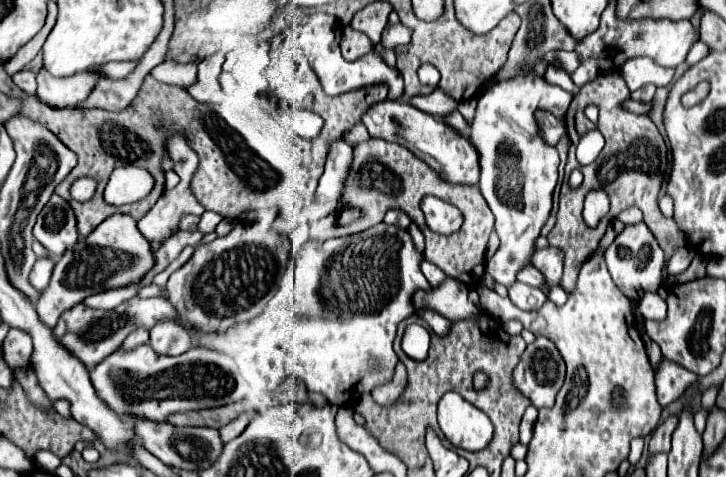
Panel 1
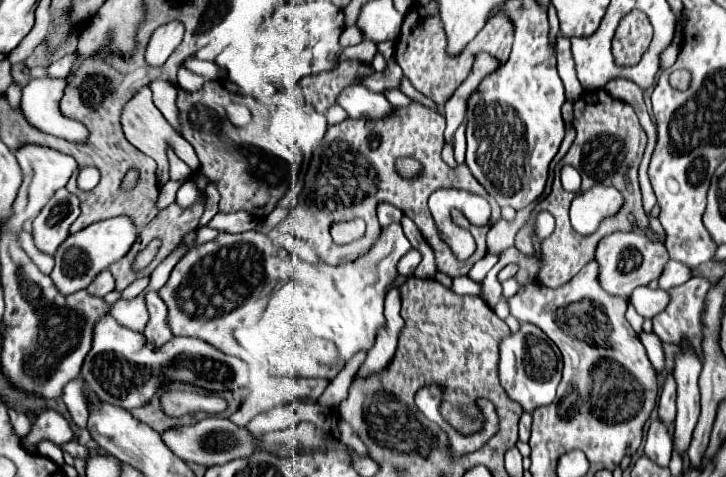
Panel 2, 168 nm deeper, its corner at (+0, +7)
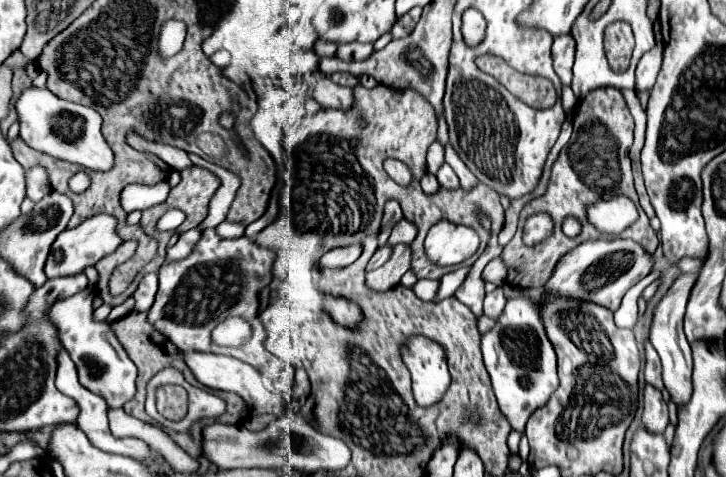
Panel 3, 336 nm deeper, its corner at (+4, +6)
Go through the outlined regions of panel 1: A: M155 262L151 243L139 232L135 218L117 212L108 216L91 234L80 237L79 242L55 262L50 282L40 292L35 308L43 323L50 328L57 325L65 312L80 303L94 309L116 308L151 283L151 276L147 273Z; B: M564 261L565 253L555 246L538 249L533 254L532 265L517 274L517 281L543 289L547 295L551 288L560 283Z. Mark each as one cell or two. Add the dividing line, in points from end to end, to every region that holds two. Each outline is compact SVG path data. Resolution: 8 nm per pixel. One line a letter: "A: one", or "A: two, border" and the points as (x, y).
A: two, border (146, 273), (136, 283), (93, 293), (81, 302)
B: two, border (531, 265), (534, 265), (547, 281), (547, 284), (542, 288)

